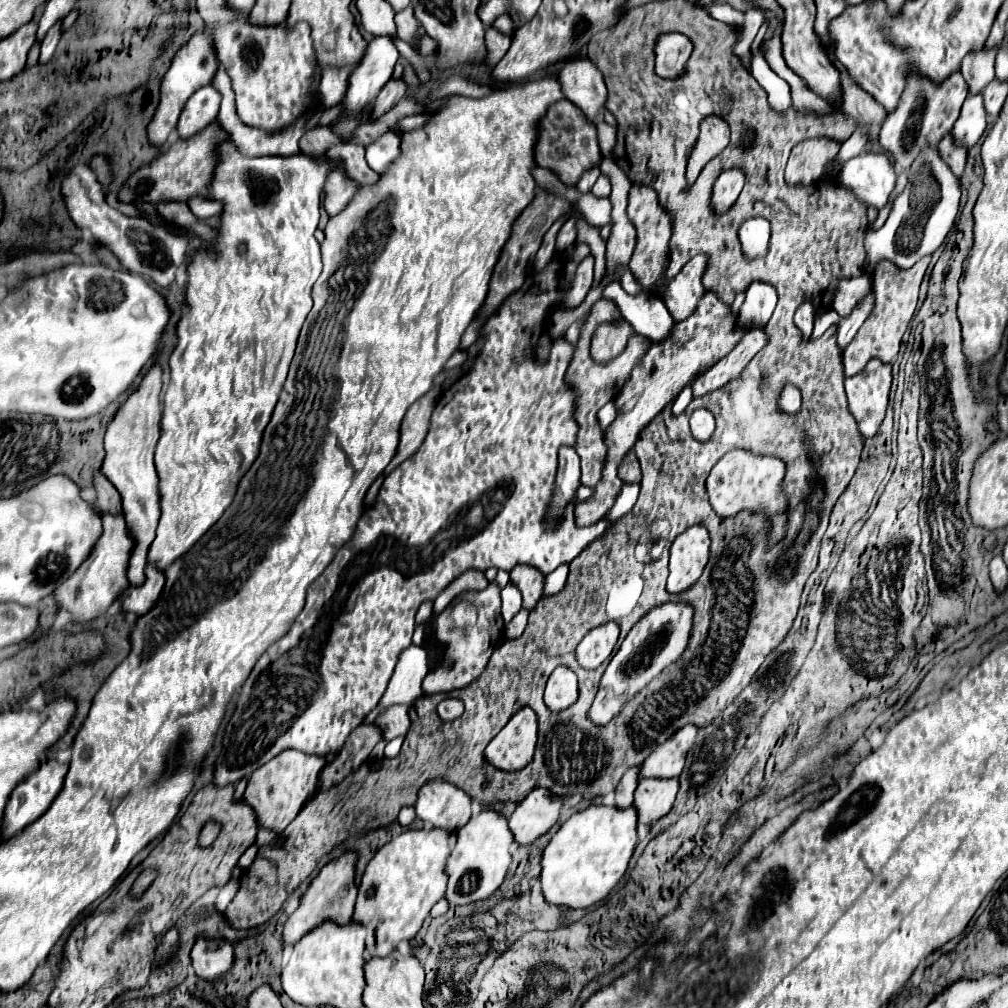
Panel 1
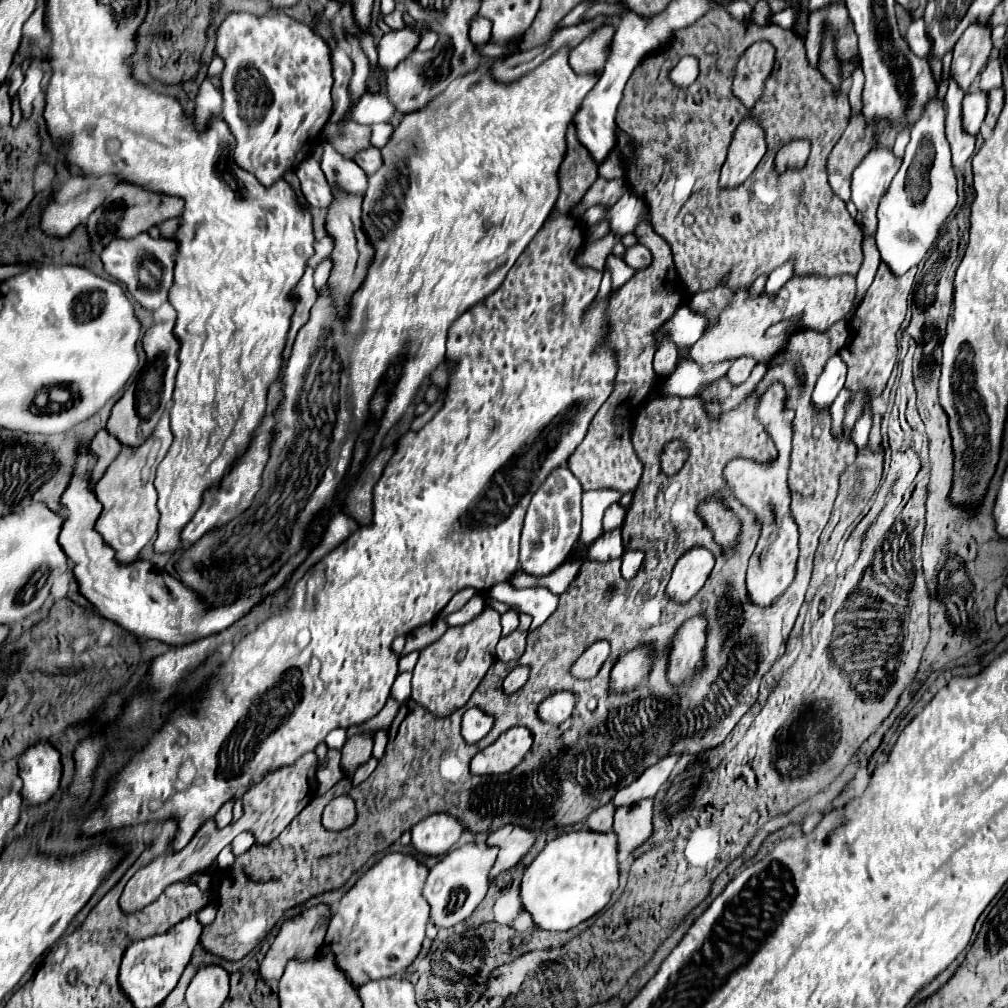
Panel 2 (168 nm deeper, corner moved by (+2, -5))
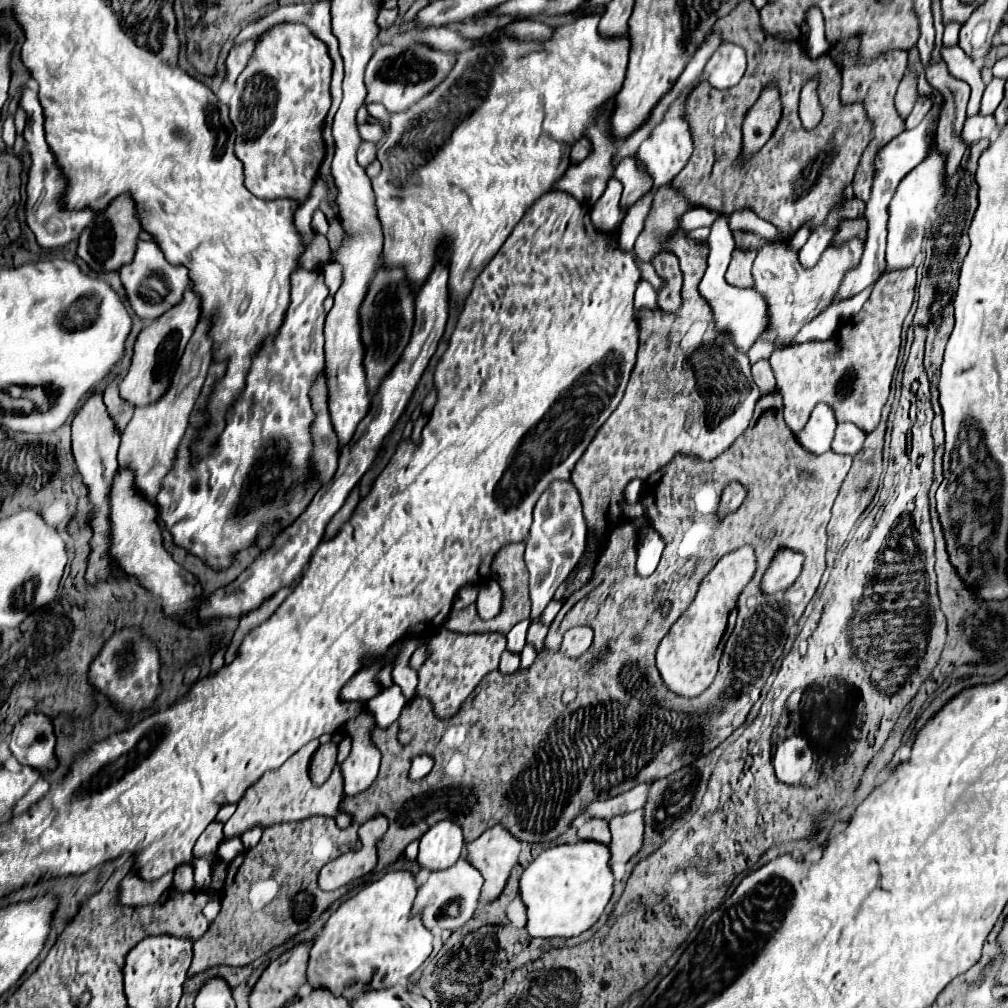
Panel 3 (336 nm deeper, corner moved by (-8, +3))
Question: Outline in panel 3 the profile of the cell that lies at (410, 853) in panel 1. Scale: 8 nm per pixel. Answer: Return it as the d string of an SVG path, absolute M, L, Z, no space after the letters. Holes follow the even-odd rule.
M409 870L389 872L371 884L367 884L359 894L341 904L331 918L327 920L323 932L315 938L309 950L307 964L307 984L311 988L325 988L335 996L343 996L351 1000L359 992L369 990L385 990L409 978L431 954L431 932L423 926L421 918L411 918L411 904L417 894L417 882Z

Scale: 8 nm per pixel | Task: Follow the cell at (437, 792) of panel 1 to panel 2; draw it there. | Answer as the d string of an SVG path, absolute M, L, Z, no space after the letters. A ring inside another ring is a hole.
M449 812L429 814L411 828L413 846L417 848L417 852L429 856L447 854L457 844L461 832L463 832L461 820L451 816Z

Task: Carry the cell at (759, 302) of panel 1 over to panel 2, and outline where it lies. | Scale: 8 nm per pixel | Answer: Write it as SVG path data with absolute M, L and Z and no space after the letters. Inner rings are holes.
M783 264L783 266L779 266L779 270L773 270L771 276L767 278L763 294L775 294L791 278L791 270L793 270L791 264Z

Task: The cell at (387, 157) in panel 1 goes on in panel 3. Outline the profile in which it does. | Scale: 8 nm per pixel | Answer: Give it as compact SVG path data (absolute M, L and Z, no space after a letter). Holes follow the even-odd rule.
M361 142L357 150L357 164L365 168L371 160L375 160L375 156L377 156L377 146L373 142Z

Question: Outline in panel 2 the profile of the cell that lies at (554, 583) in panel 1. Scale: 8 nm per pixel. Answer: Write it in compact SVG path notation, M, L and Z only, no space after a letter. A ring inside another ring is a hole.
M503 582L495 588L491 588L489 596L493 596L499 602L511 604L521 612L531 614L533 622L531 622L529 630L543 624L543 620L547 620L555 612L557 602L559 602L559 596L553 594L549 588L523 588L523 590L517 590L509 582Z

